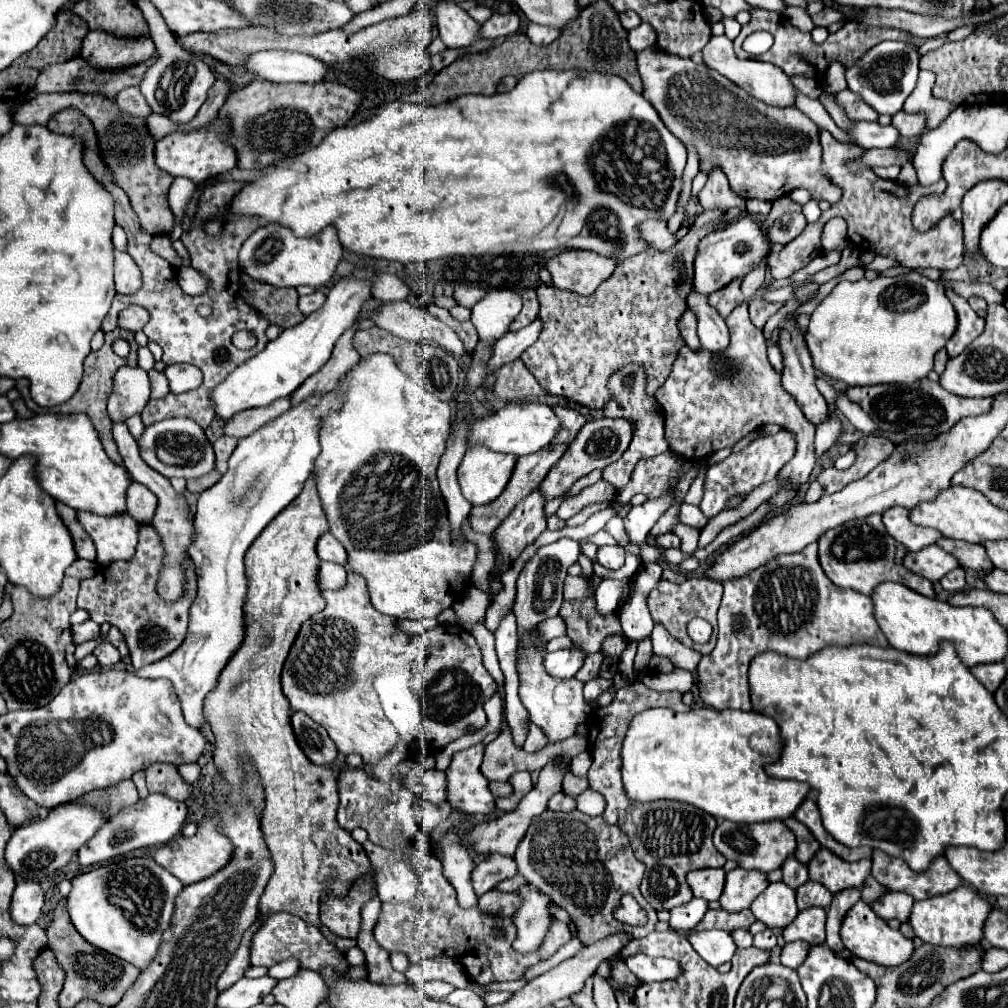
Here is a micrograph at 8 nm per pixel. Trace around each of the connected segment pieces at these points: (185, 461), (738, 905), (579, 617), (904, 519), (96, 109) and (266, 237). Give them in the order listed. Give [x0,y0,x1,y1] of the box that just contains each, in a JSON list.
[[139,418,215,478],[719,868,769,912],[559,598,621,654],[883,506,941,552],[59,94,173,234],[239,224,343,288]]

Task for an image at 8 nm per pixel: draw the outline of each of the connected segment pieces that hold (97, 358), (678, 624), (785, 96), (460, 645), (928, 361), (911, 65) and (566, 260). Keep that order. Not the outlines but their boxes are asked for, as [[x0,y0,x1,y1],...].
[[16,328,137,464],[649,578,723,654],[703,35,795,108],[415,624,495,768],[807,272,955,386],[845,40,919,114],[547,250,615,296]]

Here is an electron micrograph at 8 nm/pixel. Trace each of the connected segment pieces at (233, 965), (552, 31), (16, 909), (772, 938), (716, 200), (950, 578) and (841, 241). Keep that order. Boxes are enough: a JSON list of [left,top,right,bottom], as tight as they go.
[[217,946,249,990],[527,22,561,44],[11,882,43,924],[753,930,777,952],[699,168,745,210],[941,566,965,592],[821,219,849,252]]

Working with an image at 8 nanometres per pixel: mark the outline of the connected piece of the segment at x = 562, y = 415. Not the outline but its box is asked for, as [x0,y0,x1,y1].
[551,404,587,442]

